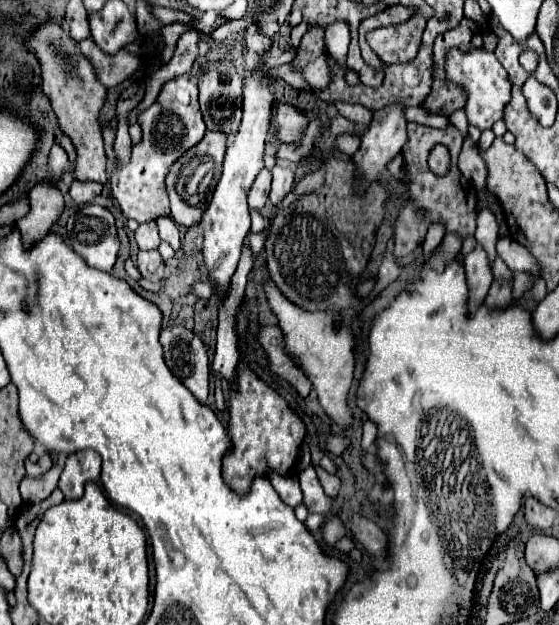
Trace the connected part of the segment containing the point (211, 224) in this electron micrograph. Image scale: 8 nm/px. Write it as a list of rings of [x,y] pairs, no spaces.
[[[264,29],[248,31],[244,33],[246,41],[246,73],[244,73],[244,117],[240,131],[236,135],[228,137],[228,151],[224,159],[224,173],[222,179],[214,191],[214,197],[210,201],[210,207],[202,215],[202,227],[204,227],[204,261],[206,267],[210,269],[210,277],[216,281],[220,289],[220,297],[226,295],[226,285],[230,277],[236,271],[240,251],[242,251],[242,241],[244,235],[250,231],[250,211],[246,203],[246,195],[250,191],[250,185],[254,183],[256,173],[264,167],[262,155],[264,155],[264,143],[266,143],[266,133],[270,129],[270,119],[272,119],[272,105],[274,105],[274,93],[272,93],[272,81],[266,75],[268,65],[264,65],[264,57],[268,55],[272,47],[272,39],[264,33]]]

